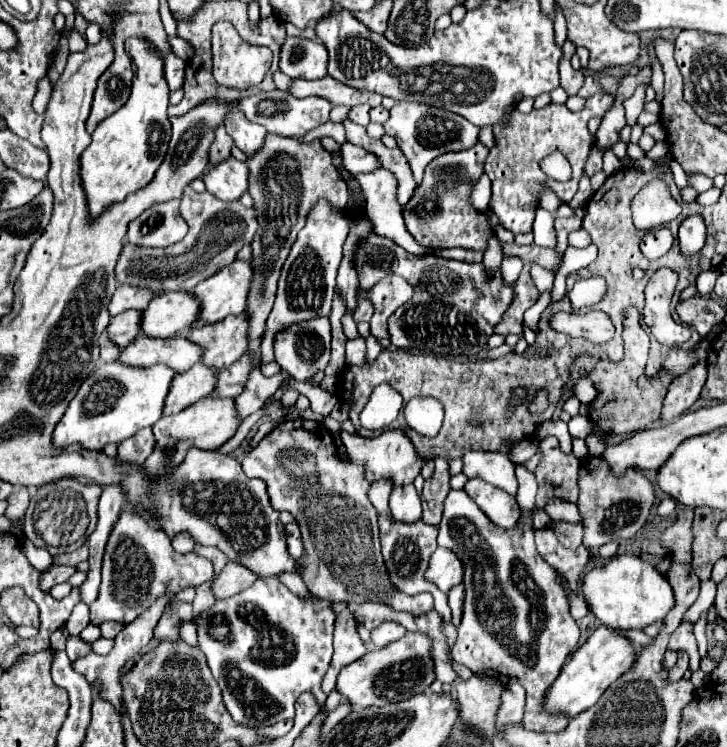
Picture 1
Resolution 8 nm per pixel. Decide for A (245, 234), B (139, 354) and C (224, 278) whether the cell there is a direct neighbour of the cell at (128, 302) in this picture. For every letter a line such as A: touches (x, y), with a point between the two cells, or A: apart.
A: touches (139, 286)
B: apart
C: apart

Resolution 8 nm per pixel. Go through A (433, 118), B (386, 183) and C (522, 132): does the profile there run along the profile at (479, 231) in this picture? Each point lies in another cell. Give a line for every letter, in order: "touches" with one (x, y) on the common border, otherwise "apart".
A: touches (441, 155)
B: touches (410, 232)
C: touches (485, 159)

